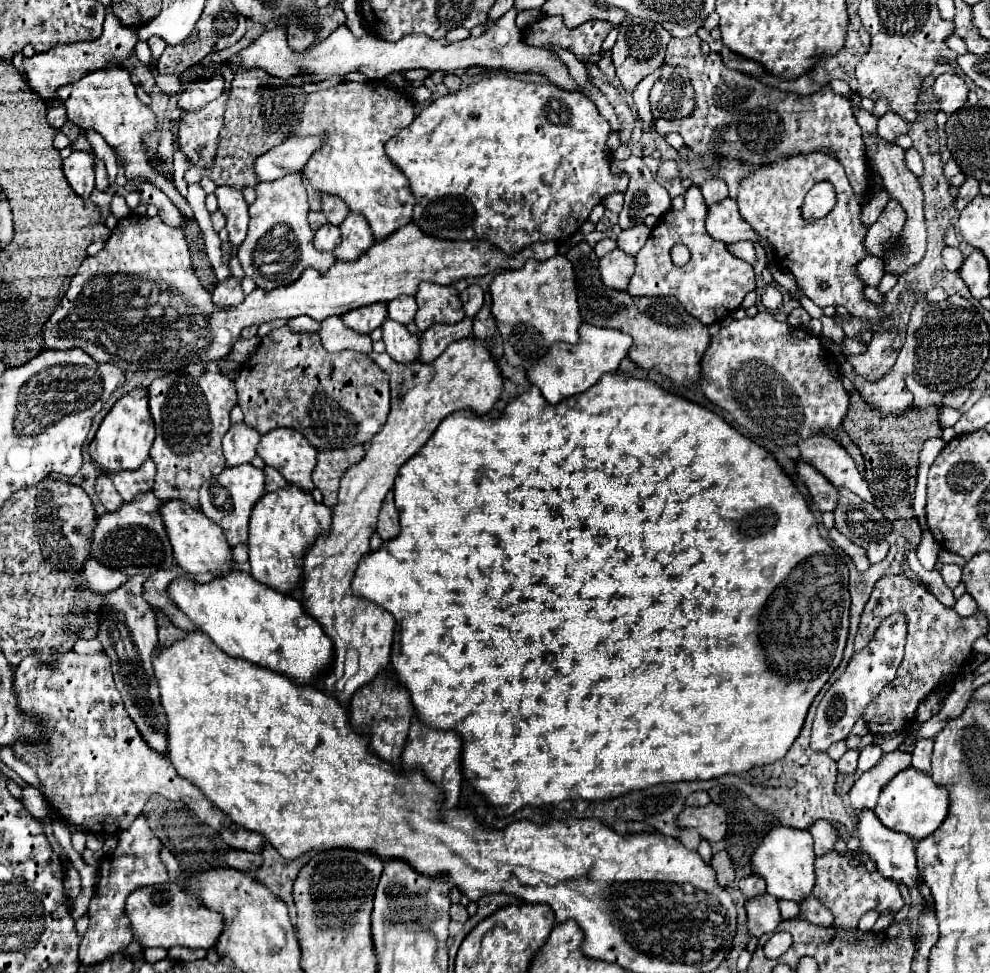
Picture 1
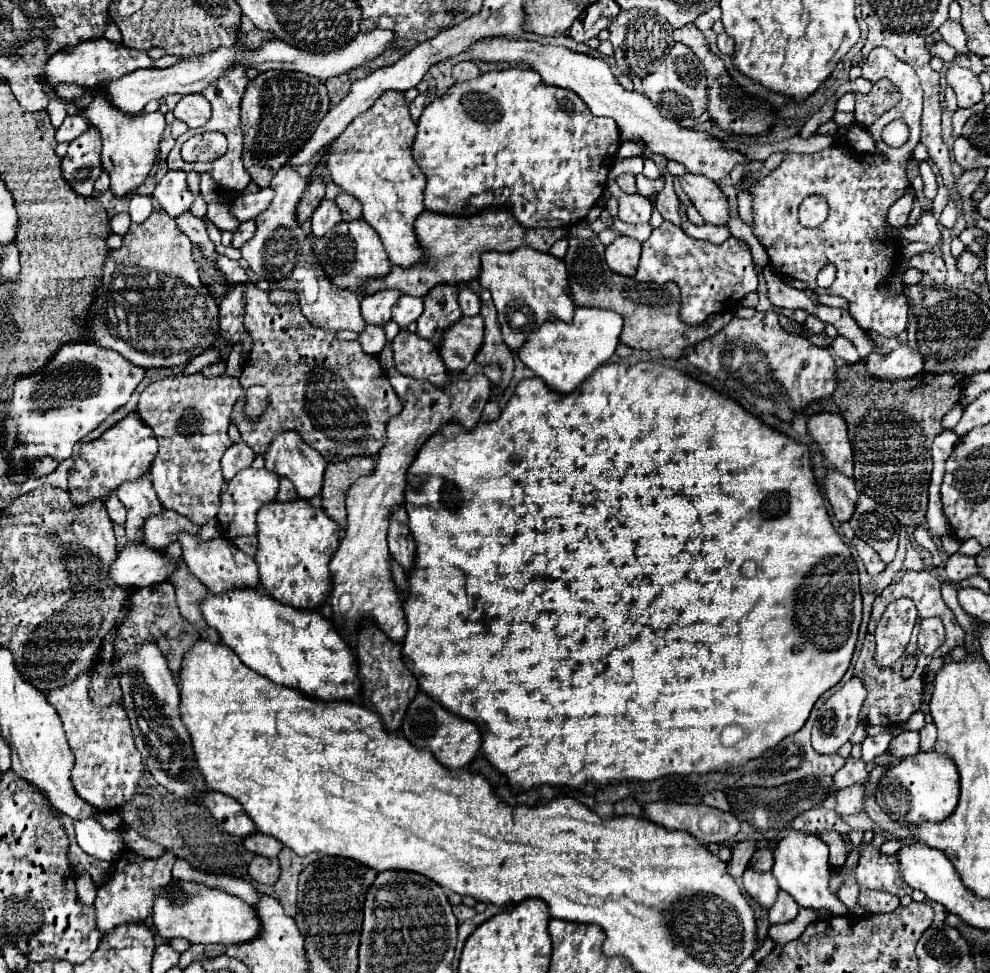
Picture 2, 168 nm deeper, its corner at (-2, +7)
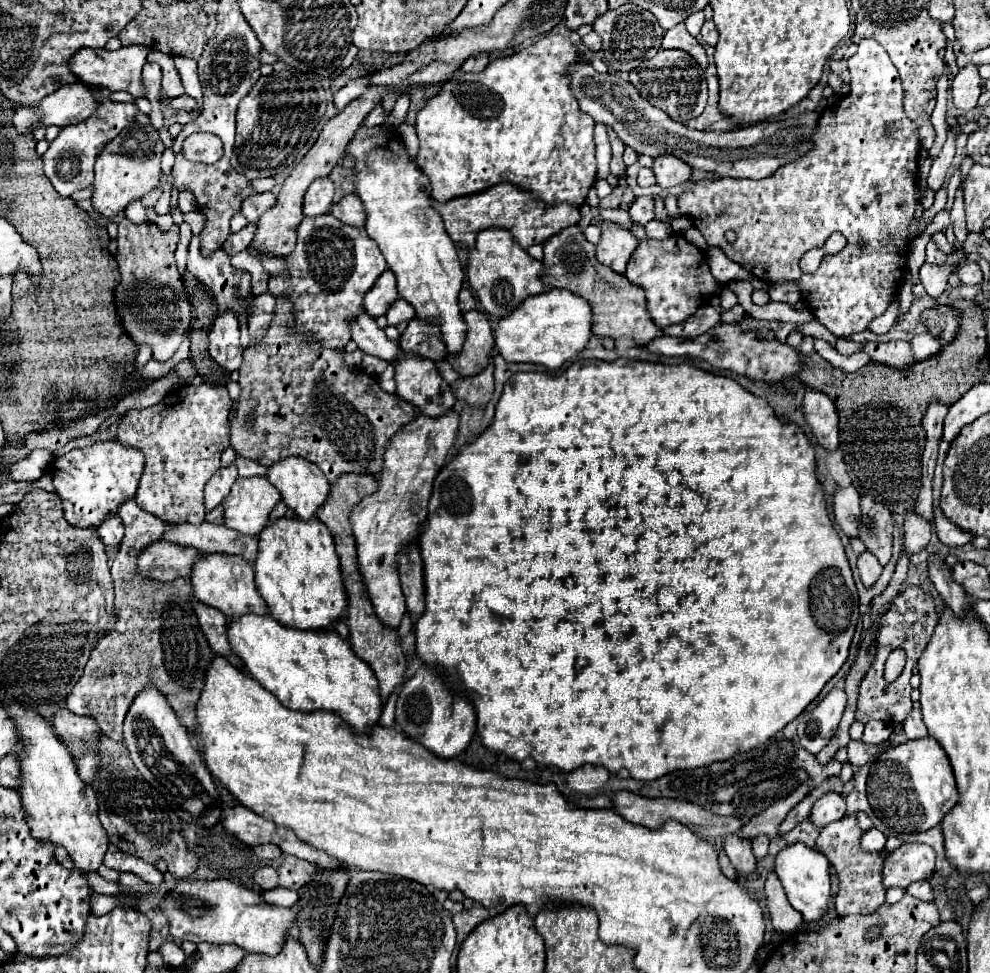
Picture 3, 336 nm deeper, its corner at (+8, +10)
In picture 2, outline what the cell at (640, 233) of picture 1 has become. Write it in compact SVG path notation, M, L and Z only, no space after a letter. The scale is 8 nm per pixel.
M616 180L611 182L607 186L607 190L618 196L618 202L620 202L620 220L622 222L628 222L628 224L640 224L640 222L648 222L650 216L652 216L652 202L640 194L626 194L626 192L620 192Z

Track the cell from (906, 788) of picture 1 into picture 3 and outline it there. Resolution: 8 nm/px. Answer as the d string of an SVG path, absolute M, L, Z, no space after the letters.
M924 737L890 747L870 765L868 801L874 815L896 833L918 833L938 825L958 801L954 773L942 745Z

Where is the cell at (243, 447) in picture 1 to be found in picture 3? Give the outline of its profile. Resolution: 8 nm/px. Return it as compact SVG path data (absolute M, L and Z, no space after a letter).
M230 463L228 467L220 467L212 479L206 483L204 487L204 503L206 503L206 511L212 511L214 507L220 505L220 501L230 493L232 483L238 477L238 469L236 463Z

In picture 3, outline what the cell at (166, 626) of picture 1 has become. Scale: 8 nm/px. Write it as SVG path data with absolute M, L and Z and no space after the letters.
M126 499L126 503L118 507L118 515L124 521L126 533L122 537L118 555L112 561L110 573L115 588L114 631L126 635L126 641L98 641L94 645L84 667L84 675L78 679L66 699L66 707L70 707L70 711L76 715L94 717L104 735L124 743L124 715L138 691L142 691L142 687L150 681L168 697L168 703L176 711L182 725L188 731L194 731L194 707L202 691L206 665L214 653L202 635L202 629L198 627L194 611L186 599L192 593L190 579L160 583L140 577L136 573L136 553L160 539L164 533L164 523L156 515L142 511L136 499Z

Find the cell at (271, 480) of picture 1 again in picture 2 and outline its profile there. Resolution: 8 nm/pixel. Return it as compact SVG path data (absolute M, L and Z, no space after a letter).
M282 478L282 480L280 480L278 500L280 500L280 502L294 502L294 500L298 500L296 490L294 490L294 486L292 486L292 482L290 482L288 478Z

